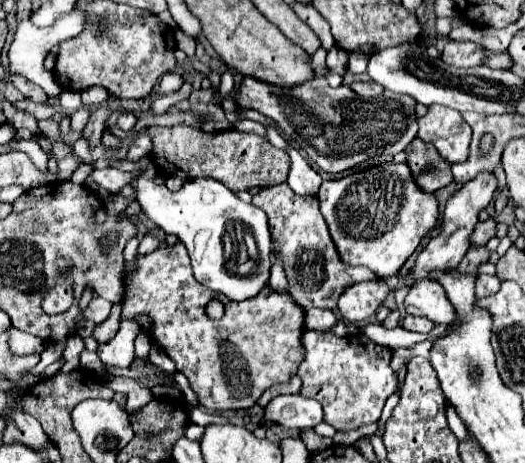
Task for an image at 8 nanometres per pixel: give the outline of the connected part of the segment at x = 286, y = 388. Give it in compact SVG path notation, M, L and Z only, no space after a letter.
M291 377L291 381L281 383L281 385L273 385L271 389L267 389L267 391L261 395L259 405L265 407L265 405L267 405L273 397L277 397L277 395L295 395L295 393L299 393L299 389L301 389L299 377Z

